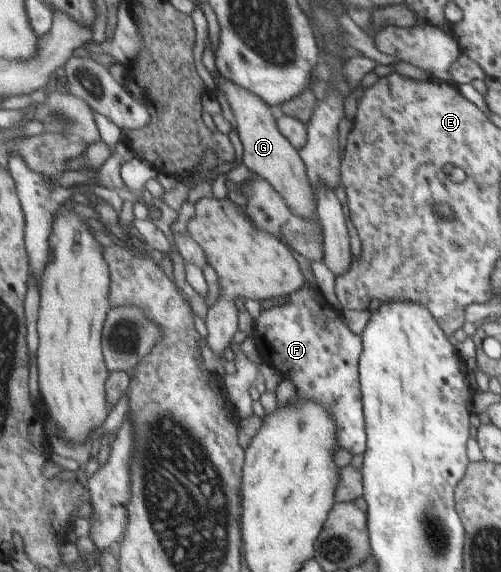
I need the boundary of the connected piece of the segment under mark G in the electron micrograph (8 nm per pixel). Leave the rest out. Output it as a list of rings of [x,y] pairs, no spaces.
[[[218,76],[218,83],[235,118],[238,138],[243,148],[241,159],[244,166],[254,175],[270,183],[294,215],[300,215],[303,219],[317,218],[315,211],[317,198],[307,178],[305,163],[297,150],[294,150],[290,142],[280,134],[277,126],[274,126],[274,118],[268,105],[253,92],[237,87],[220,76]]]

